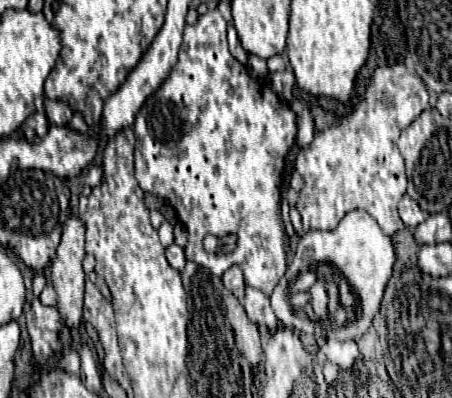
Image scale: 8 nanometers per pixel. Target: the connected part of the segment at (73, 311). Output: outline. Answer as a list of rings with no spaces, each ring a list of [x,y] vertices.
[[[69,217],[63,225],[63,237],[57,249],[57,257],[51,263],[51,281],[57,291],[57,309],[69,329],[79,329],[83,323],[83,293],[85,293],[85,273],[82,262],[85,257],[85,227],[79,219]]]

